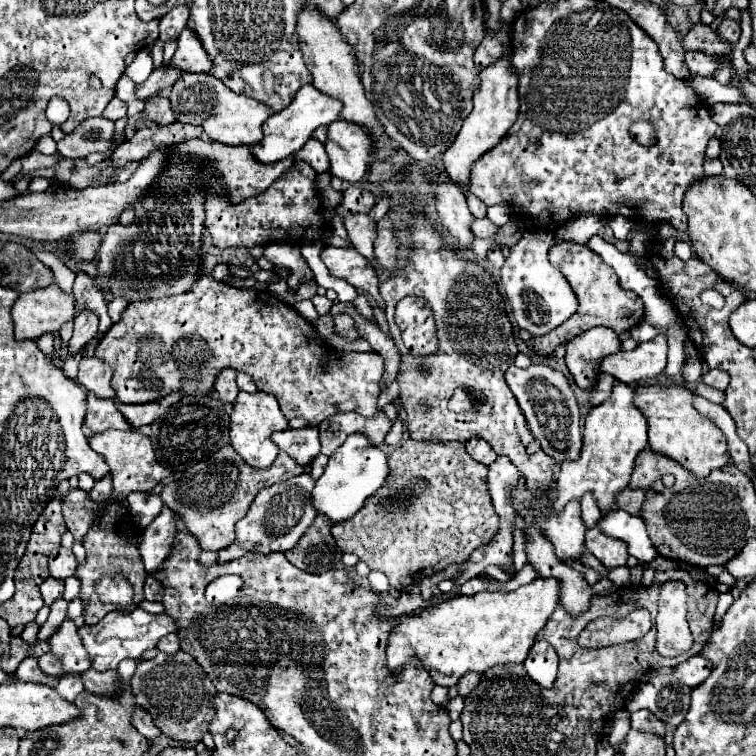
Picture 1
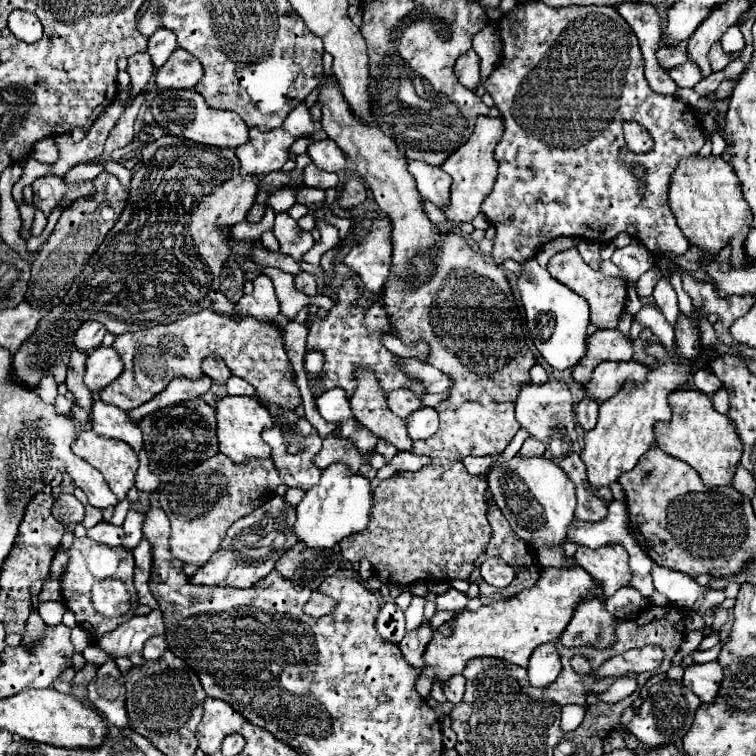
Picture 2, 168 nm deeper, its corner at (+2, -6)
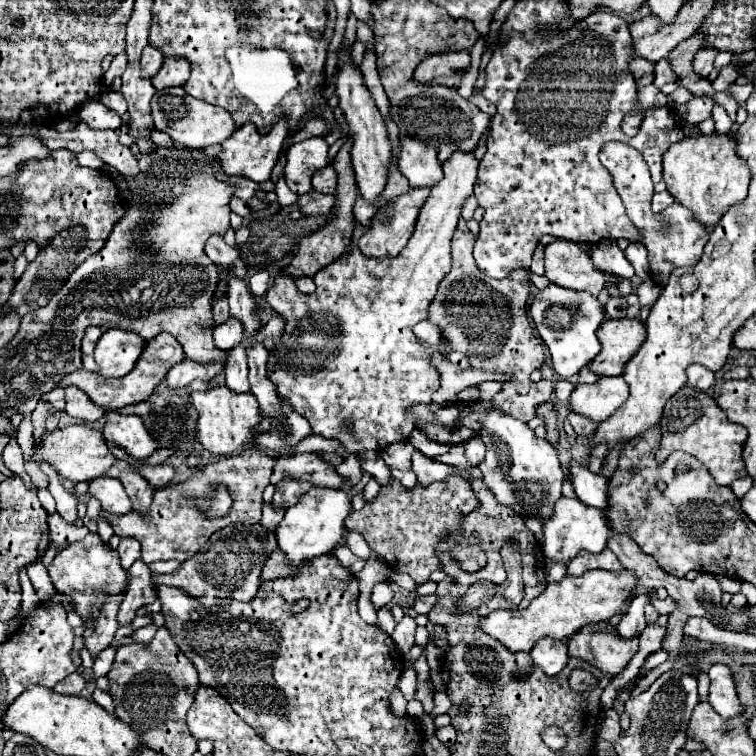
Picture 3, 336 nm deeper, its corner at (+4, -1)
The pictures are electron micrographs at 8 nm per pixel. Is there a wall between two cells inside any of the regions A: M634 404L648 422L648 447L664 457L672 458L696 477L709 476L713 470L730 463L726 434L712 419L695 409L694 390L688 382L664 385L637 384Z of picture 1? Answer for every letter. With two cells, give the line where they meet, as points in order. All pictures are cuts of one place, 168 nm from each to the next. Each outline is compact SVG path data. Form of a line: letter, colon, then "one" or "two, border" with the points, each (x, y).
A: one

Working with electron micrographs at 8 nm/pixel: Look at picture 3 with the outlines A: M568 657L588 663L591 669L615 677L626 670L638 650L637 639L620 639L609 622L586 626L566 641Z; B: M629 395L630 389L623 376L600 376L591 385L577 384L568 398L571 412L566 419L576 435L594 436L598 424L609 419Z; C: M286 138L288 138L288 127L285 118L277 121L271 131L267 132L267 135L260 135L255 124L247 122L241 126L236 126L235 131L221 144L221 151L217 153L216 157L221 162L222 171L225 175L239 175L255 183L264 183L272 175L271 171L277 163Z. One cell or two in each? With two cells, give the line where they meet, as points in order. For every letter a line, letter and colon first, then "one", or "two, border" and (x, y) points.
A: one
B: two, border (571, 412), (573, 411), (598, 423)
C: one

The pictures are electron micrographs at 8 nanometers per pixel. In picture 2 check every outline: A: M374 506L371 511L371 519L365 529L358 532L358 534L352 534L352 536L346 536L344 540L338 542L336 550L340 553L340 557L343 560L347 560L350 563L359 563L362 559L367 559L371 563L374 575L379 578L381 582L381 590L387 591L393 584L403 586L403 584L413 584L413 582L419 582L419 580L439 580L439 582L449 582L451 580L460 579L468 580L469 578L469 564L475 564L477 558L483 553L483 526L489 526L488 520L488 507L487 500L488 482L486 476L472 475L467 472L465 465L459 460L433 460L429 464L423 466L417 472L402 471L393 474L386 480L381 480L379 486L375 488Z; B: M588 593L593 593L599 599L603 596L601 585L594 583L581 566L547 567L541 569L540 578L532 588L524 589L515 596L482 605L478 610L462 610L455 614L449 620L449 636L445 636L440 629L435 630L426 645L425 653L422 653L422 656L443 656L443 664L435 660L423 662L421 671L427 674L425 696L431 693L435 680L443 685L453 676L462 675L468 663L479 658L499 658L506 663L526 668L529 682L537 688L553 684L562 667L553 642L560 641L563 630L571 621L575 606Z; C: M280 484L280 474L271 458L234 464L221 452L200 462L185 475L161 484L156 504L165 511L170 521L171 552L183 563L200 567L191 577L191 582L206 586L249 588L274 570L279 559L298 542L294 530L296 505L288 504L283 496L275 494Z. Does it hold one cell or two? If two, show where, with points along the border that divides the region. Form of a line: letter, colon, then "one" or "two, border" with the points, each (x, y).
A: one
B: two, border (552, 642), (546, 642), (538, 646), (529, 656), (526, 667)
C: two, border (274, 493), (254, 511), (237, 519), (226, 530), (217, 551), (201, 567)

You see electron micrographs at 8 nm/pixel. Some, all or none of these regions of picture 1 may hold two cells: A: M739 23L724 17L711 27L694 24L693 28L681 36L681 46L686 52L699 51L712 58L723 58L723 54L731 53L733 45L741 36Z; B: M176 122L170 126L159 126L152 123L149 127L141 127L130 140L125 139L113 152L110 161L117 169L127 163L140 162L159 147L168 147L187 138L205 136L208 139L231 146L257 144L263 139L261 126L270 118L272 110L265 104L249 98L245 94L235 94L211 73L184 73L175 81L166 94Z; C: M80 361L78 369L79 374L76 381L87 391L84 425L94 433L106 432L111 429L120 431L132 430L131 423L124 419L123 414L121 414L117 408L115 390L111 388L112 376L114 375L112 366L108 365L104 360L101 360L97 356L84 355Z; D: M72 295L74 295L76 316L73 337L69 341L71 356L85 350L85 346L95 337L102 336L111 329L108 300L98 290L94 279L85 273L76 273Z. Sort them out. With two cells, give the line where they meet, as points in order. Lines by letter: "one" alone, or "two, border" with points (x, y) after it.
A: two, border (714, 25), (716, 34), (732, 45)
B: two, border (176, 121), (198, 125), (203, 130), (203, 135)
C: two, border (87, 392), (89, 390), (99, 397), (111, 397), (114, 399)
D: two, border (76, 314), (86, 309), (92, 311), (98, 320), (97, 333), (99, 335)

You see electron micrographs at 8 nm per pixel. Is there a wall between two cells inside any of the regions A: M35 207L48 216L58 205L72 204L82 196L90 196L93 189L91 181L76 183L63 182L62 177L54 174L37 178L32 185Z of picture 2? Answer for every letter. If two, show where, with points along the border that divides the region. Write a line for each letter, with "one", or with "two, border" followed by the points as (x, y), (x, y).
A: one

